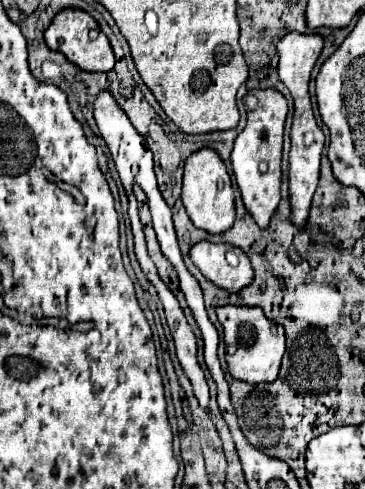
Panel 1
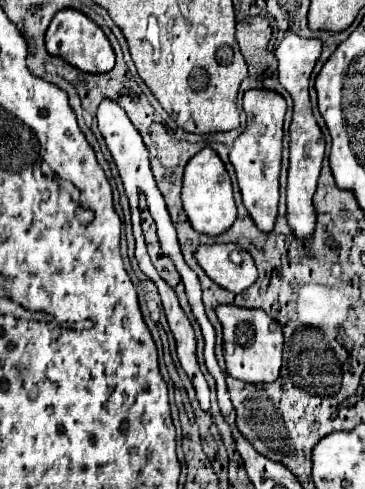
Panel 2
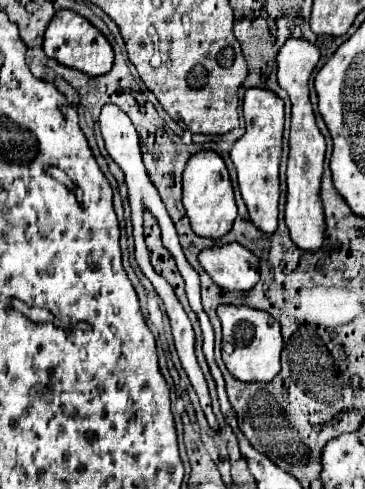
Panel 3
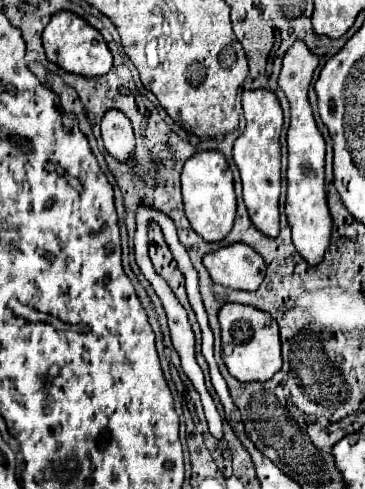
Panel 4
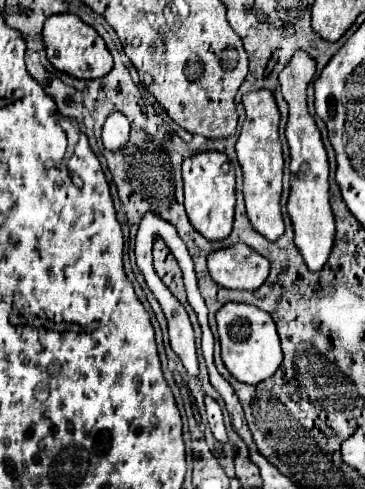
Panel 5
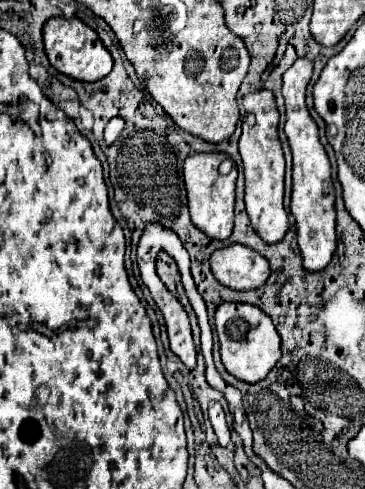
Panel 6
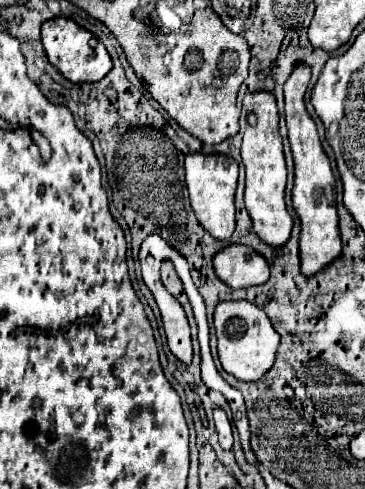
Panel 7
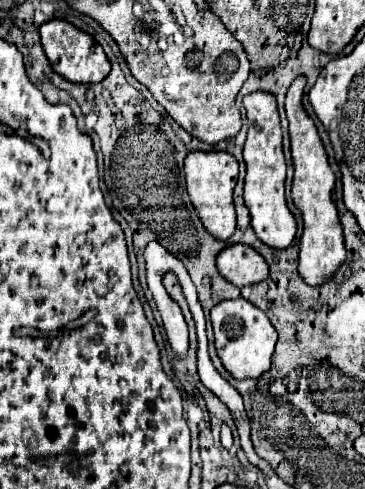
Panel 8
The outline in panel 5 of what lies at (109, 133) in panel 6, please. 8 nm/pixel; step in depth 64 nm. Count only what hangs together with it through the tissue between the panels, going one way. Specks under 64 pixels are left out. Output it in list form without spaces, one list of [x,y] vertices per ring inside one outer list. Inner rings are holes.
[[[112,112],[102,128],[102,142],[104,148],[110,152],[118,152],[122,150],[130,140],[130,122],[124,114],[120,112]]]

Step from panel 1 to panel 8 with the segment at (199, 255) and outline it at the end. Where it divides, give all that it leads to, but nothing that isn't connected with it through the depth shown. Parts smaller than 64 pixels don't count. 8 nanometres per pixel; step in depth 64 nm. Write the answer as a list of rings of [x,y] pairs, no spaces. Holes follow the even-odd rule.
[[[232,244],[216,258],[218,272],[234,286],[252,286],[268,278],[266,260],[246,244]]]

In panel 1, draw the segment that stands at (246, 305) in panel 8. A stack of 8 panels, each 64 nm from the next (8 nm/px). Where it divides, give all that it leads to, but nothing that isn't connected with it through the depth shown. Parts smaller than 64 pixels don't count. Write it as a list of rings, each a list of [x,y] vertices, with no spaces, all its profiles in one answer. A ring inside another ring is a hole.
[[[218,306],[216,308],[218,320],[224,328],[224,342],[226,342],[226,362],[228,372],[242,382],[258,384],[258,382],[272,382],[280,372],[280,360],[286,352],[286,336],[284,328],[272,324],[262,308],[256,306]]]

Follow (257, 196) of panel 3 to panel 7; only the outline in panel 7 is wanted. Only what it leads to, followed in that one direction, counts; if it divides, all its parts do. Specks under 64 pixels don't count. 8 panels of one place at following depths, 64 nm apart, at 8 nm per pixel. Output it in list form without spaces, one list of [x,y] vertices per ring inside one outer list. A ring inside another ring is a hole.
[[[252,92],[244,96],[244,108],[256,116],[256,124],[246,128],[242,138],[242,162],[246,168],[246,210],[252,218],[254,232],[268,246],[282,246],[290,238],[292,216],[284,204],[286,162],[282,152],[282,138],[278,134],[278,108],[272,92]]]

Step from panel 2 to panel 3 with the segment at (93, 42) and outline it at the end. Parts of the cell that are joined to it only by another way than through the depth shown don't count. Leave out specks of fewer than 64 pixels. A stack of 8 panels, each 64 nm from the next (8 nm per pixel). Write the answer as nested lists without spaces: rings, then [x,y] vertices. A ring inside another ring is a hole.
[[[60,10],[52,18],[52,22],[44,34],[44,52],[50,58],[58,60],[60,64],[76,68],[88,76],[106,74],[112,70],[112,64],[114,64],[114,52],[112,52],[112,46],[106,40],[106,36],[98,28],[94,28],[84,16],[80,16],[72,10]]]

